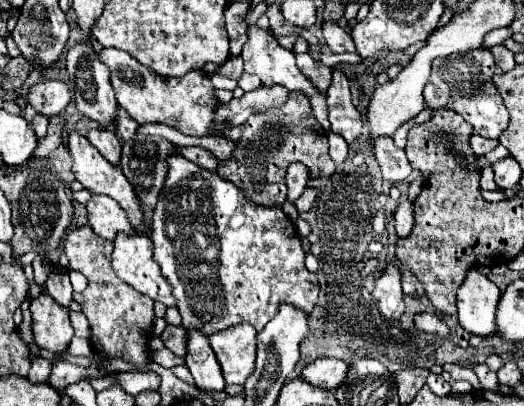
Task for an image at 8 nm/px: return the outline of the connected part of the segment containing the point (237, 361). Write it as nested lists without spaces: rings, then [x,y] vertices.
[[[242,322],[208,336],[210,346],[222,366],[226,384],[244,384],[254,372],[256,360],[256,330]]]

